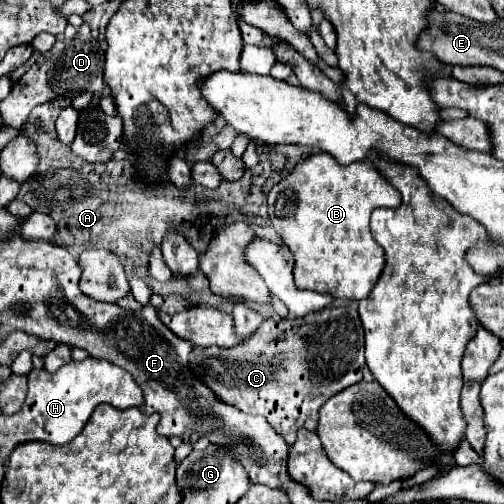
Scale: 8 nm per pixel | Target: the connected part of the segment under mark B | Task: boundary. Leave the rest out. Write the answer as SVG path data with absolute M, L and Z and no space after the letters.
M317 152L295 166L291 174L287 174L279 184L273 186L269 192L269 218L283 238L285 246L295 256L295 286L299 290L313 290L323 294L335 294L335 298L349 298L349 300L363 300L367 298L369 290L375 286L383 266L385 256L383 248L373 242L369 232L369 216L375 208L381 206L399 206L401 194L395 186L383 180L383 176L365 160L351 162L341 166L331 158L327 152Z

